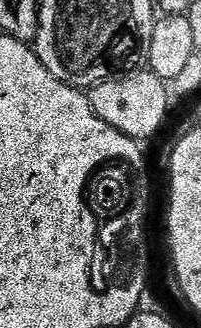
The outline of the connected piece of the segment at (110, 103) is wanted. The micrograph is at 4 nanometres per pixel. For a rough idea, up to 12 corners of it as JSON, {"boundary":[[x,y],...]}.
{"boundary":[[142,68],[88,87],[91,108],[129,138],[169,114],[166,79]]}

